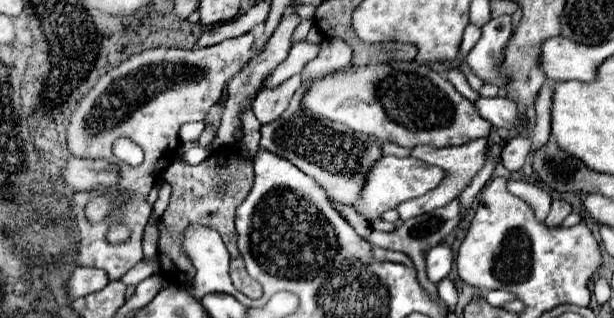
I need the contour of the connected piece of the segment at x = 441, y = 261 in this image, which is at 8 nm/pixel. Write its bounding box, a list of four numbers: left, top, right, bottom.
[426,241,454,283]

